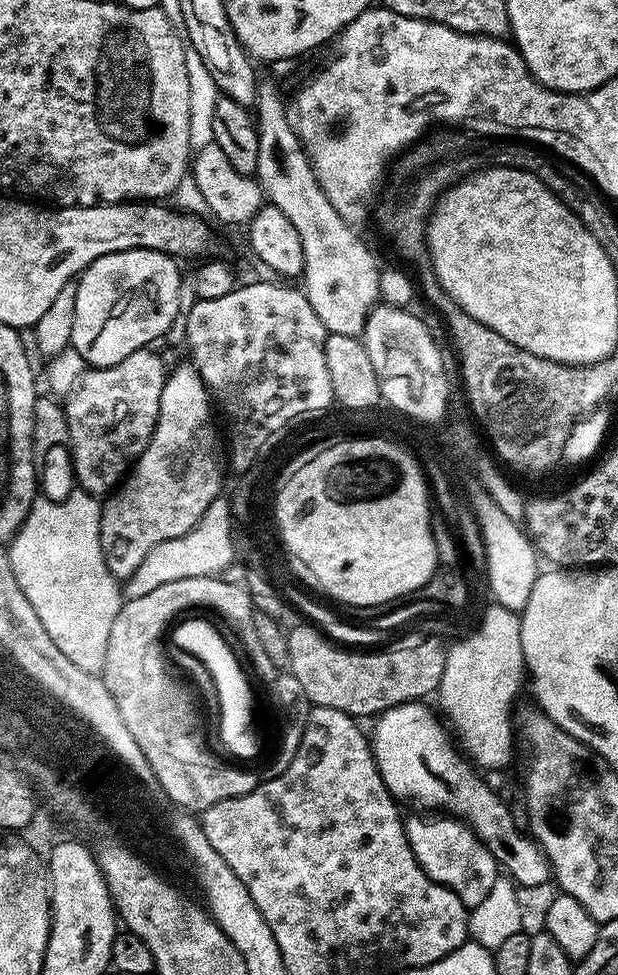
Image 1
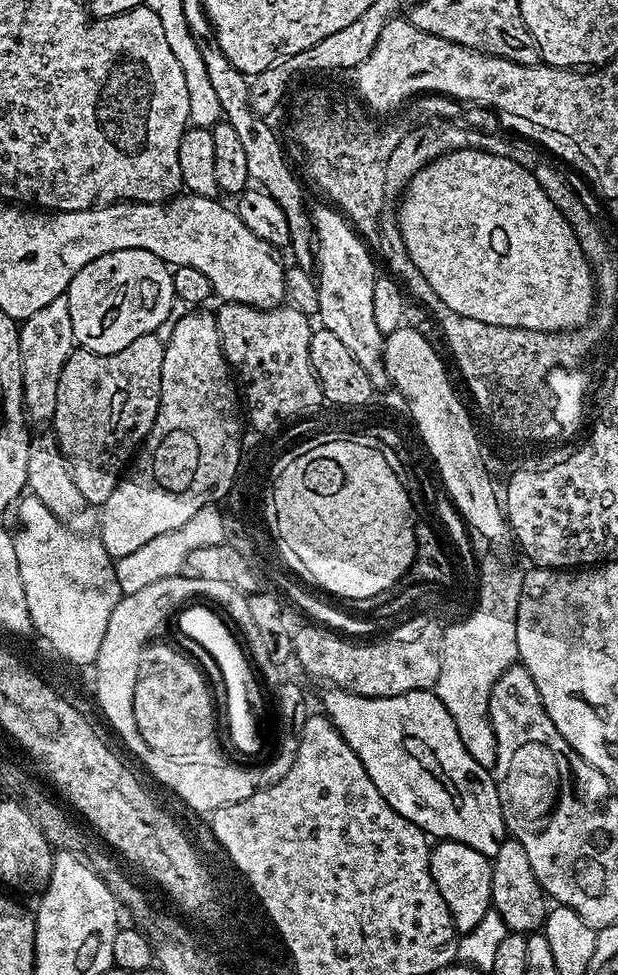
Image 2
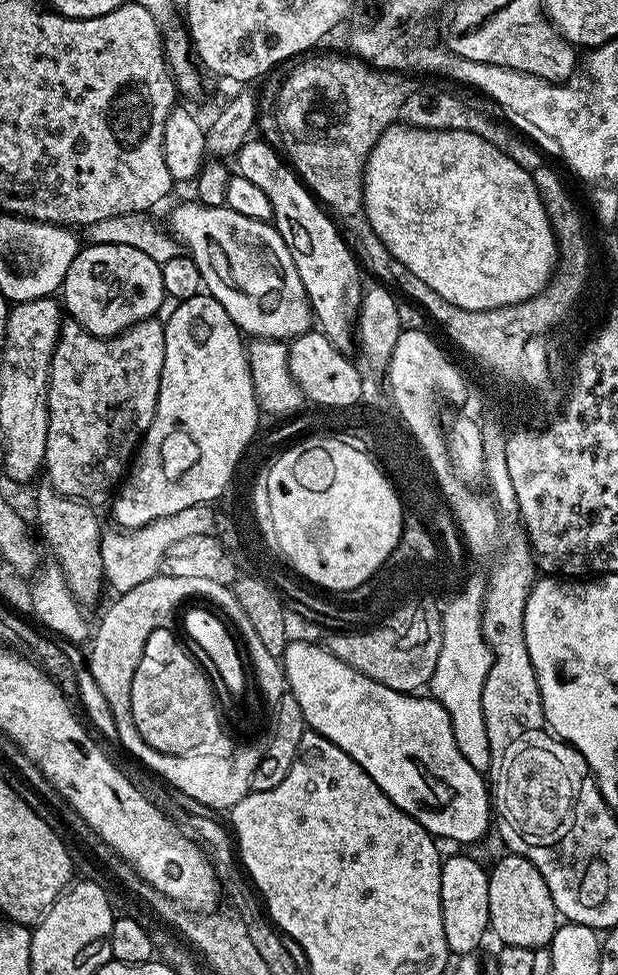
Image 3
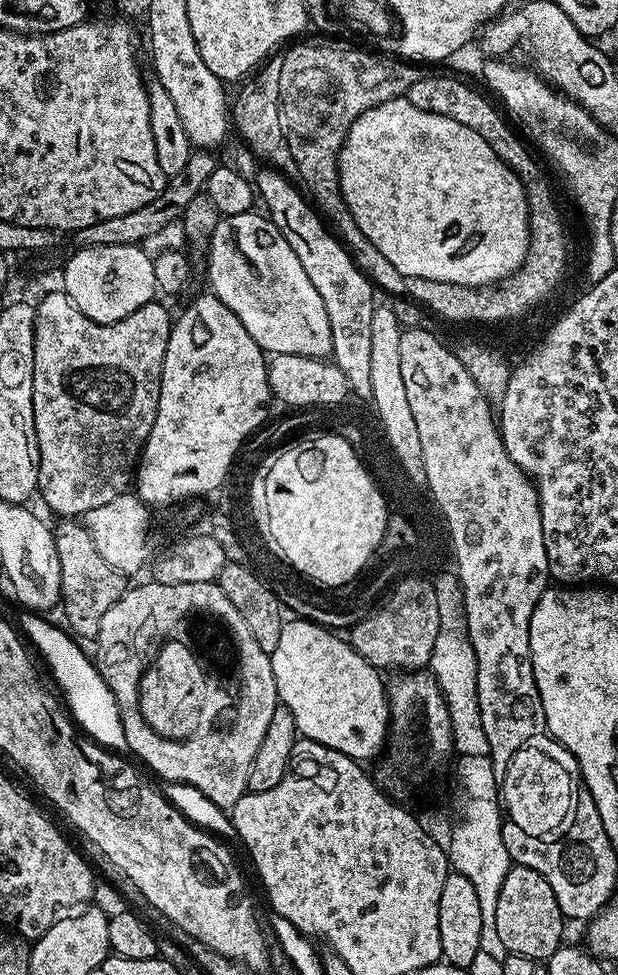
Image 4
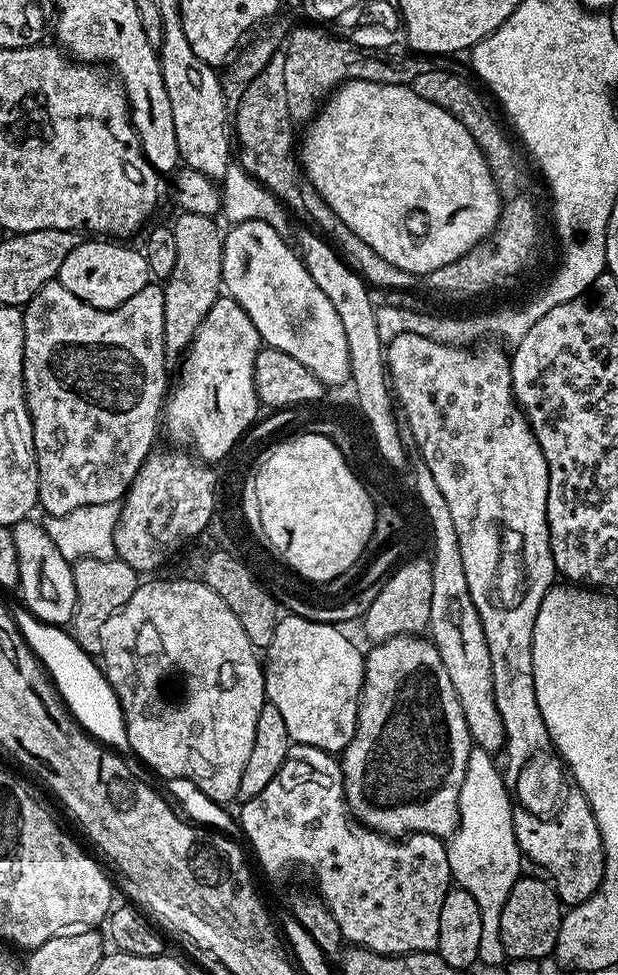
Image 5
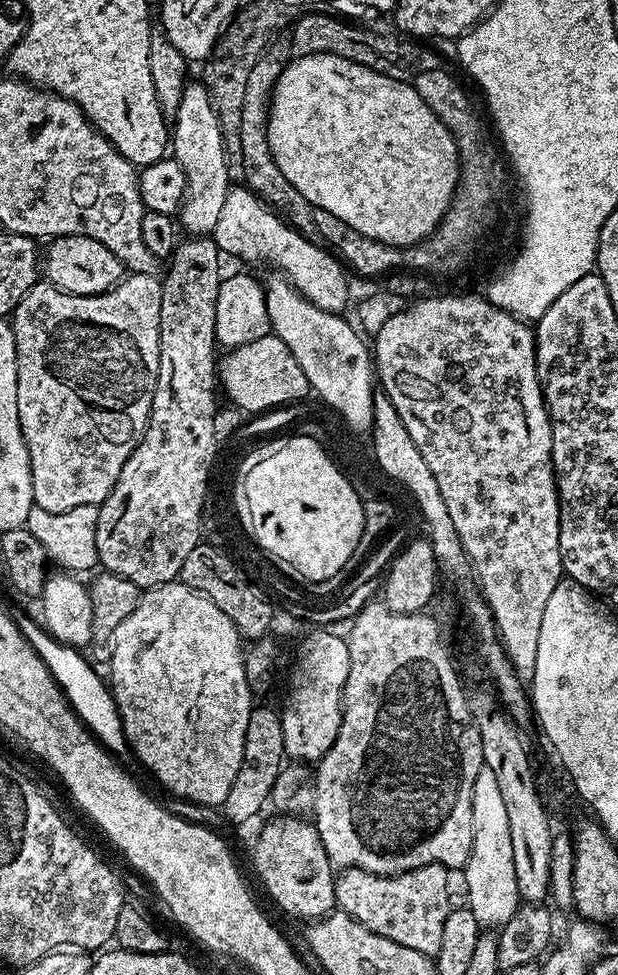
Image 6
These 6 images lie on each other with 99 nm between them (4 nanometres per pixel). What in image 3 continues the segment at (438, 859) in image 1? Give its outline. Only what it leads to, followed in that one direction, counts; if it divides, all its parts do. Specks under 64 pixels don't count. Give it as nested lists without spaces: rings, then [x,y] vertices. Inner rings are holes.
[[[452,856],[440,865],[440,897],[442,898],[442,930],[446,930],[446,946],[459,958],[477,951],[490,929],[488,887],[489,869],[472,856]]]

